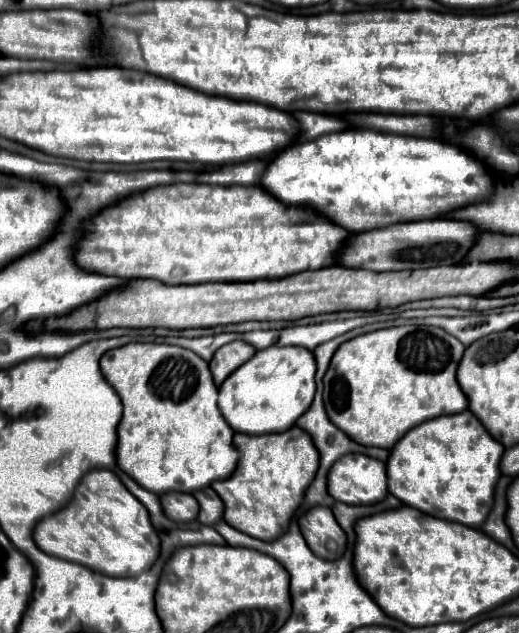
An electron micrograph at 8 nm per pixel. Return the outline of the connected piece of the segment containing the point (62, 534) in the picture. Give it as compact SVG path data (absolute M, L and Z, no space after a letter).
M109 469L89 471L75 487L69 505L35 525L33 541L47 555L85 565L109 577L139 575L159 555L159 537L149 521L147 509Z

